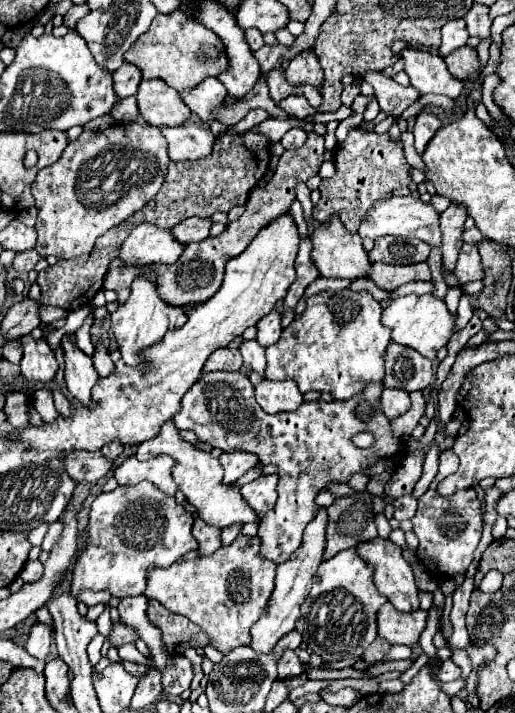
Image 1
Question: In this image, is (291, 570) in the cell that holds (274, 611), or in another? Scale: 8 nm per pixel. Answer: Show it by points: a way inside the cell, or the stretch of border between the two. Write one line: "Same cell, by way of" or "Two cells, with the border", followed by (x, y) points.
Same cell, by way of (283, 591)

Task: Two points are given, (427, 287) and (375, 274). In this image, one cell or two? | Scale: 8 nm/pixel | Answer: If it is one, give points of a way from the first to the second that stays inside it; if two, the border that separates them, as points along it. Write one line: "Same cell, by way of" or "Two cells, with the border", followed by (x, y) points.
Two cells, with the border (391, 292), (409, 282), (431, 281)

